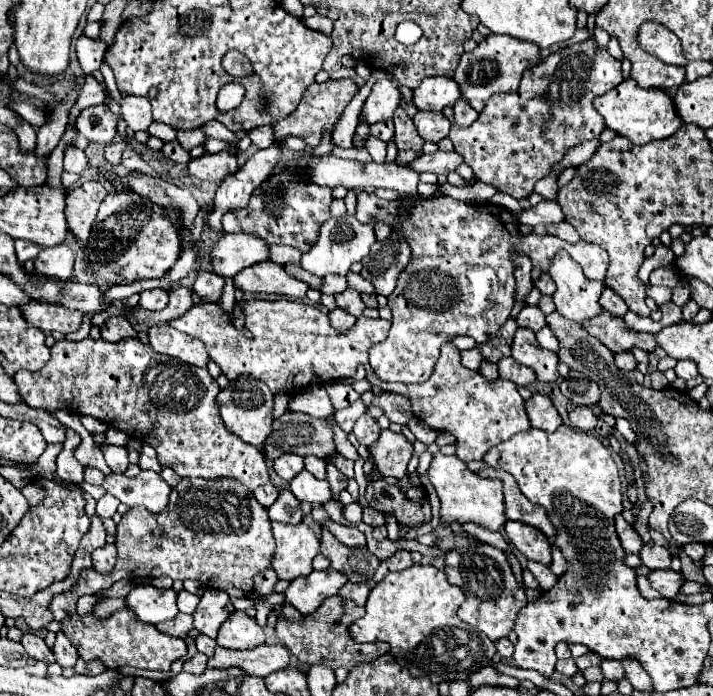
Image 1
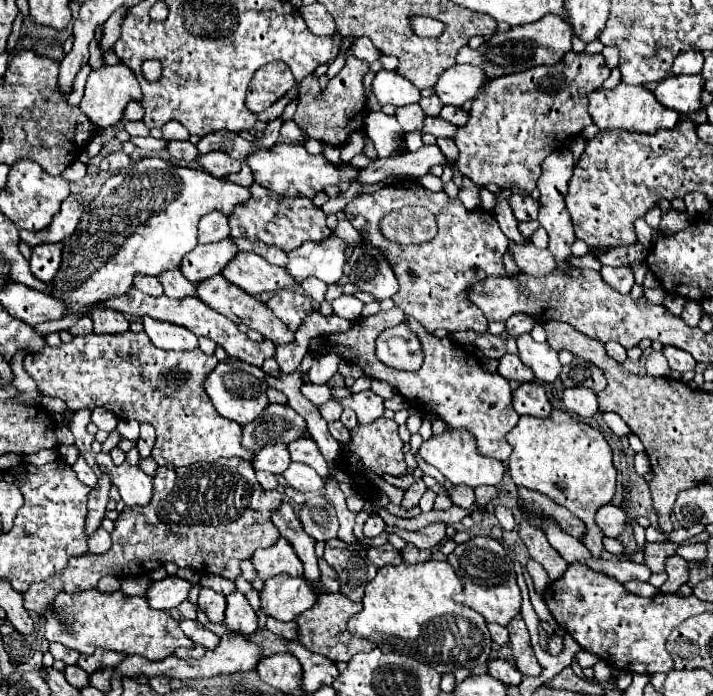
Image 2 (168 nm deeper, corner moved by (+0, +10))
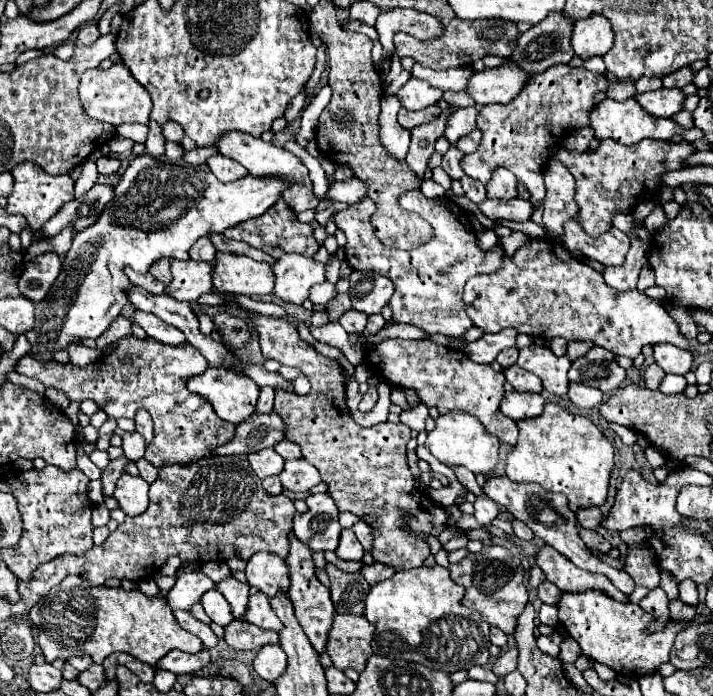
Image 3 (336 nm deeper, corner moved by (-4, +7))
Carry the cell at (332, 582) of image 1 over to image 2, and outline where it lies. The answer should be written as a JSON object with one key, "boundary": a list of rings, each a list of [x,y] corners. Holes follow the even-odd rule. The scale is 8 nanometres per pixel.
{"boundary":[[[274,576],[266,580],[264,592],[260,594],[260,606],[268,616],[290,622],[304,610],[308,610],[318,598],[318,592],[302,580],[302,576]]]}

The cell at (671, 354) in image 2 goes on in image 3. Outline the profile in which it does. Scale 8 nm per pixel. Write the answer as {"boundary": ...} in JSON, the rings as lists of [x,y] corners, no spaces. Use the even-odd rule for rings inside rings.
{"boundary":[[[670,343],[654,345],[654,361],[666,371],[674,375],[684,375],[692,369],[692,355],[686,349],[678,349]]]}

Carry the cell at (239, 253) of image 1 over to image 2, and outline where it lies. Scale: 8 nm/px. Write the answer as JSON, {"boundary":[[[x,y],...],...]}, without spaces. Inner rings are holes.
{"boundary":[[[232,236],[220,240],[218,244],[198,244],[188,256],[184,256],[180,270],[192,282],[200,282],[212,278],[222,272],[222,268],[238,254],[236,242]]]}

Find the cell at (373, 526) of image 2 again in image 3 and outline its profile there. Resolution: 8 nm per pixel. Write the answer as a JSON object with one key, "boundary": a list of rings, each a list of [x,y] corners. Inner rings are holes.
{"boundary":[[[358,521],[354,527],[352,527],[352,531],[354,531],[354,535],[356,535],[356,539],[362,543],[362,547],[364,547],[364,551],[370,551],[372,549],[372,527],[368,527],[364,521]]]}

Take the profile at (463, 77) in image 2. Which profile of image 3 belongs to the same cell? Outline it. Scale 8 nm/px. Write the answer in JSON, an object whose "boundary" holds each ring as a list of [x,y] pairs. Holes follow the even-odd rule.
{"boundary":[[[506,61],[496,69],[474,73],[466,93],[470,93],[480,107],[488,103],[510,103],[518,93],[522,93],[522,87],[526,87],[528,79],[528,71],[522,71],[522,67],[516,63]]]}

